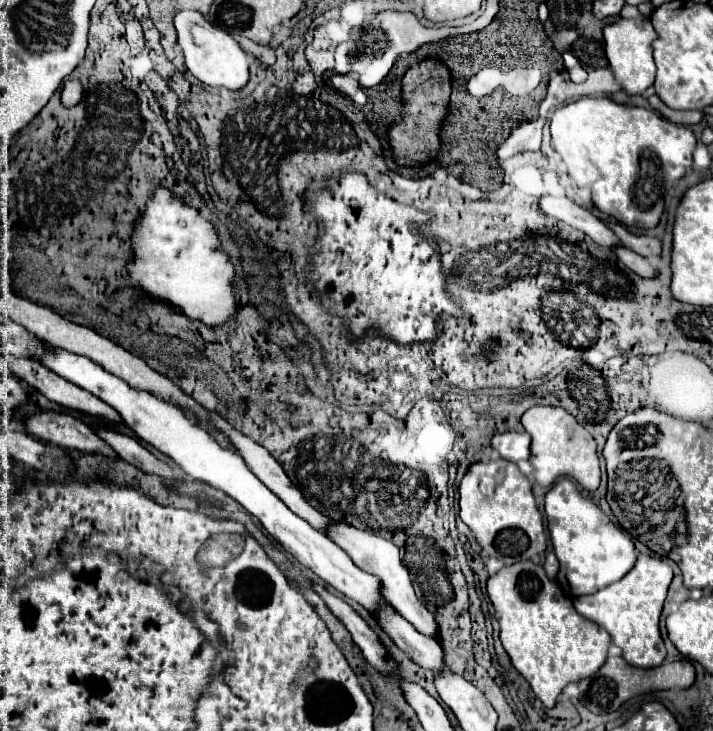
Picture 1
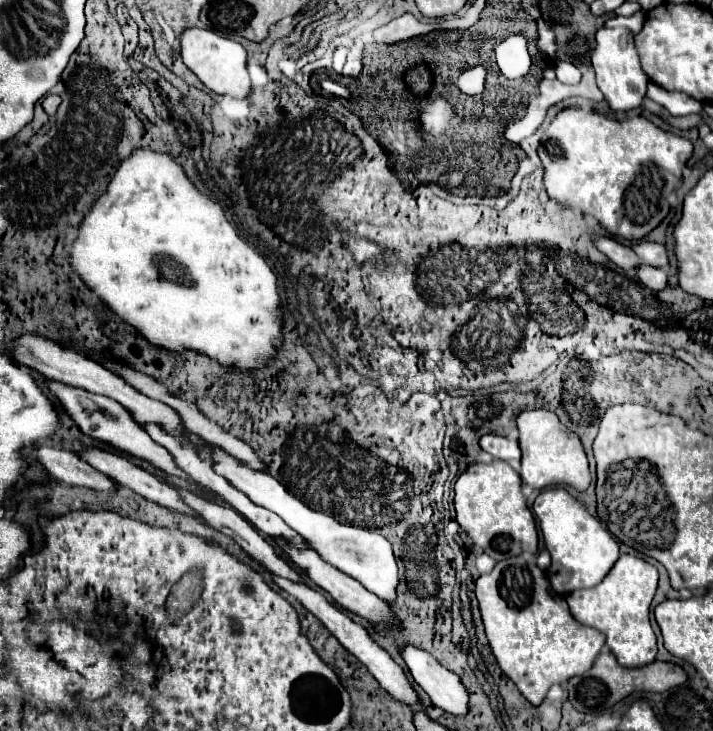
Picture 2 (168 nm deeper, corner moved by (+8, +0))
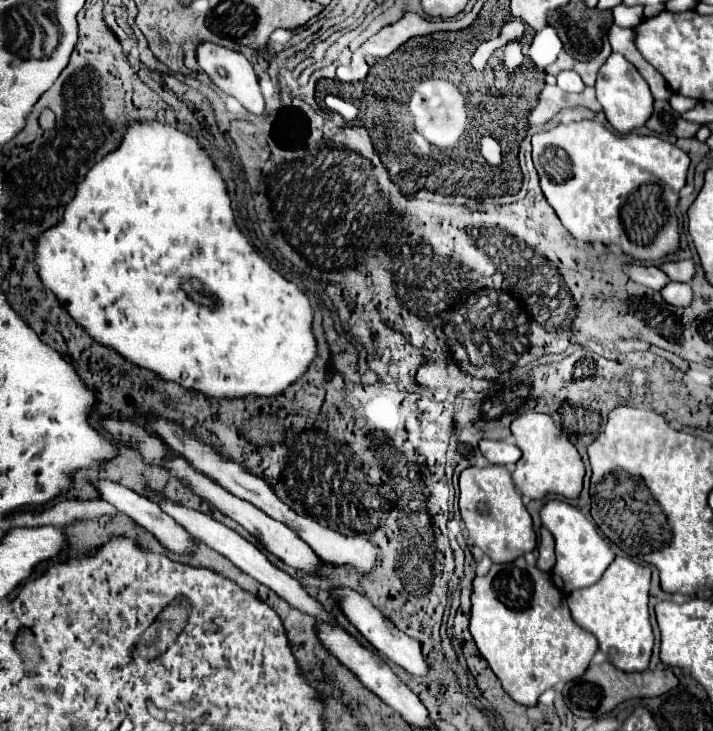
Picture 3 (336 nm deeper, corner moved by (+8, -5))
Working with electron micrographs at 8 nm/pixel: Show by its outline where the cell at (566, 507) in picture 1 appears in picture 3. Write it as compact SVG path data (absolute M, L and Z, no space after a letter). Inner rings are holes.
M559 499L549 501L541 509L541 521L543 521L543 527L547 527L555 537L557 563L551 571L551 579L559 587L559 591L563 595L569 595L575 589L597 583L599 577L603 575L603 571L615 559L615 553L609 549L609 545L597 533L595 525L577 507L565 503L565 501L559 501Z

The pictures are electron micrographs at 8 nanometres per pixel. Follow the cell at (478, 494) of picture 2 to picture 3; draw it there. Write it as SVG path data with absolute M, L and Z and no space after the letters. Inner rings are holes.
M467 467L459 477L459 491L459 509L469 537L493 563L511 563L535 549L537 535L533 531L531 515L527 513L521 493L515 489L511 473L505 467Z

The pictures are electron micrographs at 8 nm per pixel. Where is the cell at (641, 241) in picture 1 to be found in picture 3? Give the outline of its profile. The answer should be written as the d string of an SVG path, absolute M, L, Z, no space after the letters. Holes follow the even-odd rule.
M677 261L677 263L663 263L659 269L667 271L671 281L689 283L695 275L695 263L693 261Z

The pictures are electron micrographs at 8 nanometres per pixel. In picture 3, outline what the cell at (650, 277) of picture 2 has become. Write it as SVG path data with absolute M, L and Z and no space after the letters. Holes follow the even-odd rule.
M669 283L669 287L663 287L661 297L675 307L687 307L693 301L693 289L689 283Z

